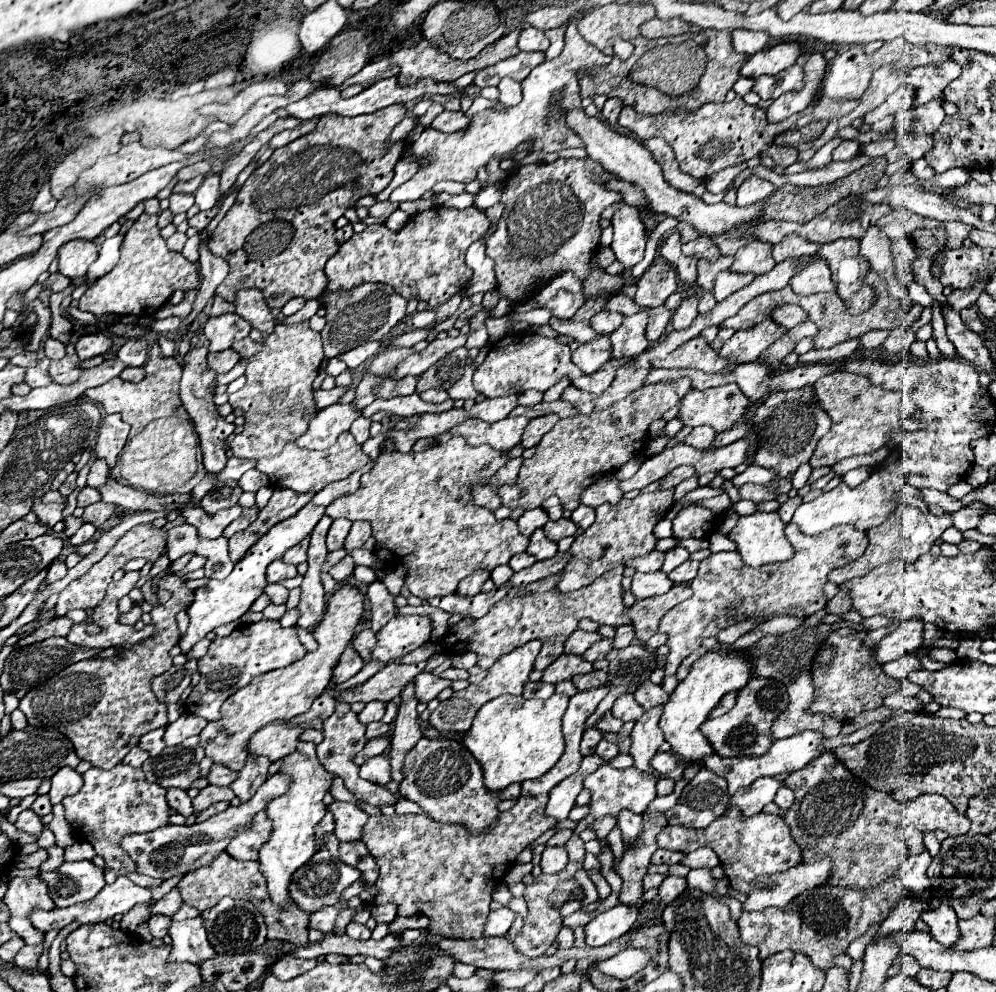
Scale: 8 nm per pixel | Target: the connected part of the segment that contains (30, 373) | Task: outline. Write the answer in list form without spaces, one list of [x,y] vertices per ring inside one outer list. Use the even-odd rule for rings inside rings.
[[[40,350],[38,352],[38,366],[34,368],[26,368],[26,384],[30,388],[40,388],[40,386],[46,386],[46,384],[52,384],[50,376],[48,376],[48,364],[50,360],[44,356],[44,352]]]

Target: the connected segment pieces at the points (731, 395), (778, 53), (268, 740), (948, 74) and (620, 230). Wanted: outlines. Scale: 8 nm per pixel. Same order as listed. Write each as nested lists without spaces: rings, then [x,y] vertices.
[[[726,384],[708,390],[690,390],[682,398],[680,418],[684,426],[712,426],[716,432],[730,430],[736,422],[744,418],[748,410],[748,398],[736,388],[736,384]]]
[[[780,42],[766,50],[756,52],[742,68],[742,76],[760,78],[764,74],[778,74],[788,66],[794,66],[802,54],[802,46],[798,42]]]
[[[286,722],[268,724],[252,736],[246,752],[256,754],[256,756],[266,756],[272,762],[282,760],[284,756],[296,752],[296,744],[300,742],[298,740],[300,732],[302,732],[302,728],[288,726]]]
[[[948,60],[948,62],[938,62],[938,64],[928,64],[914,68],[910,72],[910,84],[916,88],[916,100],[914,106],[926,104],[928,100],[936,98],[942,94],[942,90],[960,76],[960,64]]]
[[[622,204],[612,216],[612,228],[614,240],[610,248],[614,250],[618,262],[626,270],[630,270],[644,258],[644,246],[648,240],[640,212],[636,208],[630,208],[628,204]]]

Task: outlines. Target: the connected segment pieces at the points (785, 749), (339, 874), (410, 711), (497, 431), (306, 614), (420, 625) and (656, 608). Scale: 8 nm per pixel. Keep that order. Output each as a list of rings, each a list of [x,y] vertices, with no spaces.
[[[806,730],[798,736],[792,736],[792,738],[786,738],[786,740],[776,740],[770,750],[764,754],[764,756],[738,756],[738,758],[720,758],[716,752],[710,754],[710,756],[704,756],[704,766],[708,770],[712,770],[714,774],[722,776],[726,782],[728,782],[728,792],[730,796],[742,788],[742,786],[748,786],[752,784],[756,778],[762,778],[762,776],[774,776],[774,774],[782,774],[782,772],[796,772],[800,768],[804,768],[812,758],[824,754],[826,750],[820,748],[822,744],[822,736],[818,732],[812,732],[812,730]]]
[[[322,848],[308,860],[308,864],[304,864],[302,868],[298,868],[292,874],[288,892],[300,910],[312,914],[324,906],[336,906],[340,902],[342,890],[348,888],[350,884],[354,884],[358,878],[360,878],[360,872],[356,872],[356,868],[348,868],[342,860],[332,858],[330,852],[326,848]]]
[[[408,682],[400,694],[402,702],[398,706],[398,718],[394,722],[392,746],[390,746],[390,764],[392,764],[392,780],[400,782],[404,776],[400,772],[400,764],[408,754],[408,748],[422,738],[422,730],[418,726],[418,700],[414,696],[414,682]]]
[[[516,416],[516,418],[504,418],[500,422],[488,424],[482,420],[464,420],[456,428],[452,428],[452,436],[462,436],[468,446],[480,446],[488,444],[494,450],[506,452],[512,446],[520,444],[522,432],[528,424],[528,418]]]
[[[332,518],[320,520],[310,534],[308,572],[306,572],[306,576],[302,580],[302,586],[300,586],[302,594],[300,594],[300,604],[298,604],[298,610],[300,610],[298,626],[308,628],[308,630],[312,630],[320,622],[320,618],[326,610],[324,588],[322,588],[322,582],[320,582],[320,566],[324,562],[322,548],[326,548],[326,532],[328,532],[330,524],[332,524]]]
[[[398,616],[390,620],[376,636],[378,644],[372,650],[372,660],[390,664],[428,642],[432,624],[426,616]]]
[[[676,584],[670,588],[670,592],[662,596],[652,596],[646,600],[636,600],[630,606],[628,616],[632,616],[636,638],[644,644],[648,638],[652,638],[658,632],[660,618],[680,602],[688,600],[692,596],[692,588],[688,584]]]

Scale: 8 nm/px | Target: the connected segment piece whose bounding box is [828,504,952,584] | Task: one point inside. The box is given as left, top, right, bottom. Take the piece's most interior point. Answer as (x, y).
(908, 534)

